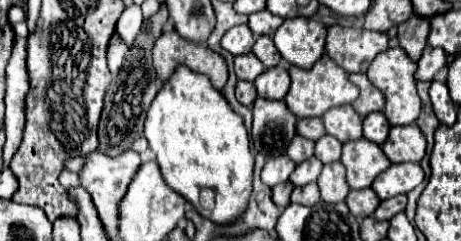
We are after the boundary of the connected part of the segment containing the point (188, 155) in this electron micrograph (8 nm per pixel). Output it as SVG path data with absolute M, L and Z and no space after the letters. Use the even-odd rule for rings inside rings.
M180 64L152 100L144 136L150 150L156 154L166 184L192 202L204 218L216 224L228 224L246 210L252 192L254 166L248 132L242 116L232 110L222 92L212 86L210 78ZM200 188L212 188L216 192L216 204L212 210L198 204Z

